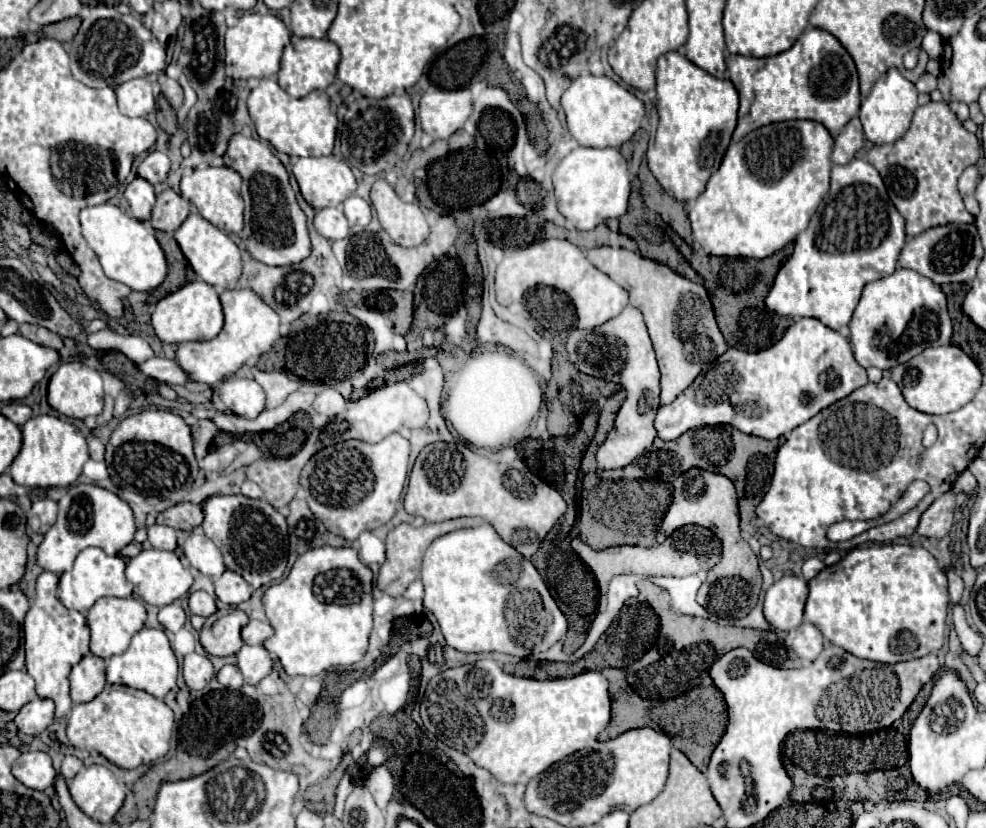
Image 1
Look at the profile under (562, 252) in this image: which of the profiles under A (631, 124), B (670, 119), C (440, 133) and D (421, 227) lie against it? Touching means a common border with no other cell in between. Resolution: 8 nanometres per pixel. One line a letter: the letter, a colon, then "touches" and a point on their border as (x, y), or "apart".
A: apart
B: apart
C: apart
D: apart

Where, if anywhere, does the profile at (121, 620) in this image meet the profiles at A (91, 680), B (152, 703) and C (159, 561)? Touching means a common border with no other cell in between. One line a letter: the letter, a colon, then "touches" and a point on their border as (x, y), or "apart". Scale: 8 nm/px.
A: touches (98, 656)
B: apart
C: touches (137, 598)

